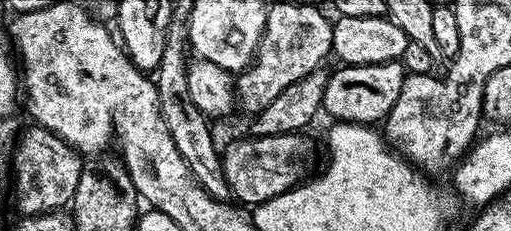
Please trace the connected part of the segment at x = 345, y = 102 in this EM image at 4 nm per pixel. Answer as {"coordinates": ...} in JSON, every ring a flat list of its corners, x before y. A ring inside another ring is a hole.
{"coordinates":[[388,61,386,64,341,65,329,75,326,90,323,92,321,109,335,121,375,125,385,121,398,95,408,72,401,61]]}

